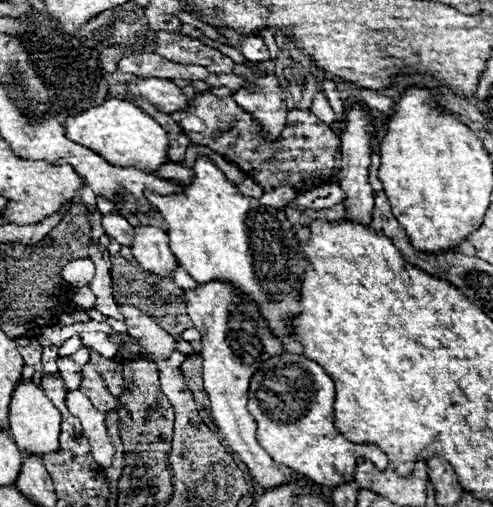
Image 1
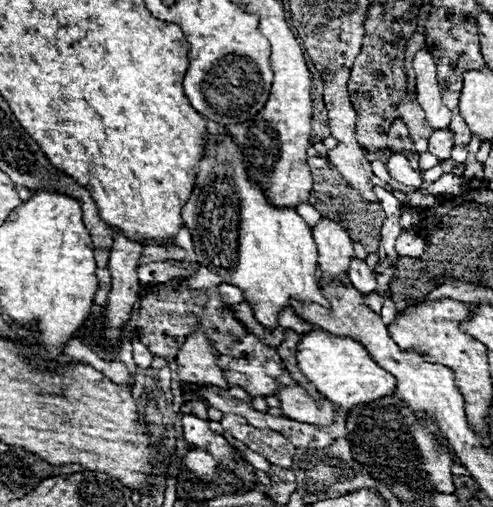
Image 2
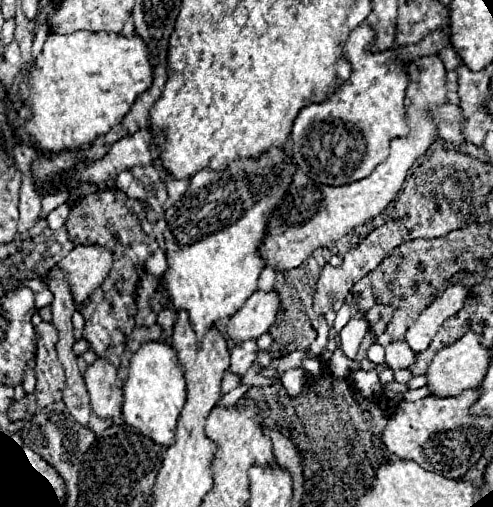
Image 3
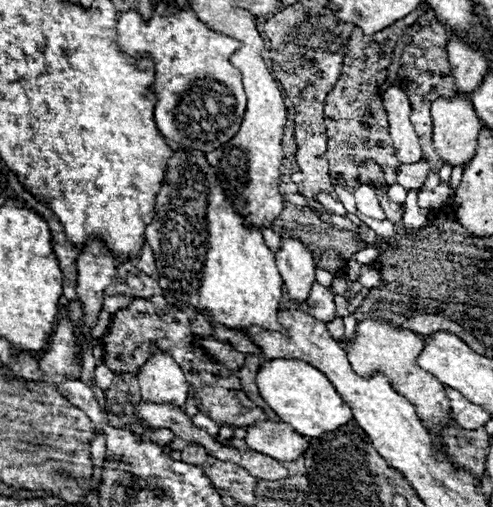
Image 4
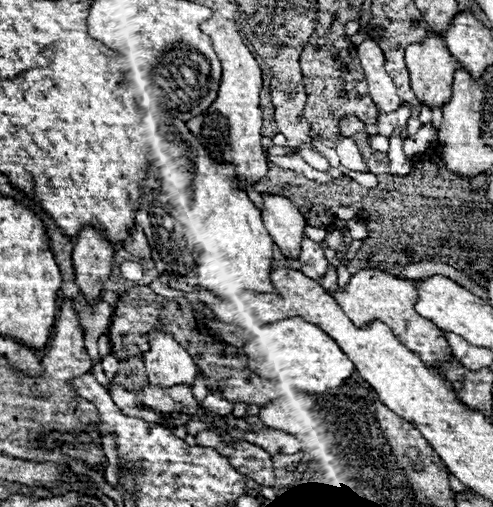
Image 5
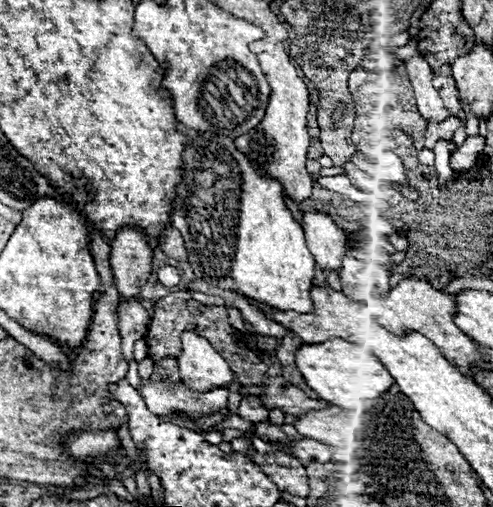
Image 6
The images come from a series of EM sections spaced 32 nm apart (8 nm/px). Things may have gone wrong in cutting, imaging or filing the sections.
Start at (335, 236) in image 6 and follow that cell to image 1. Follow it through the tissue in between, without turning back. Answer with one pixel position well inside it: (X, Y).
(149, 247)

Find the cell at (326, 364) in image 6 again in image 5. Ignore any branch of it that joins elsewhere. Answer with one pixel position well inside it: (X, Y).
(302, 354)

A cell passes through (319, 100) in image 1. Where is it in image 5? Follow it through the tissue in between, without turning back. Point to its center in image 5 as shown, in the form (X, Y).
(111, 366)

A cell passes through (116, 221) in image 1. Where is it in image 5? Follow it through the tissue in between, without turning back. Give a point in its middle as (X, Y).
(314, 263)

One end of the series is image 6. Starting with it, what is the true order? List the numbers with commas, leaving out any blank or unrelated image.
6, 5, 4, 3, 2, 1

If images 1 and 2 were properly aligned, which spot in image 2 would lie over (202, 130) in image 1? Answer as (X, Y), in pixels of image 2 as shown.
(264, 361)

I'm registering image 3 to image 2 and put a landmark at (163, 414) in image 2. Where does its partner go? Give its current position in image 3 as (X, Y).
(18, 270)

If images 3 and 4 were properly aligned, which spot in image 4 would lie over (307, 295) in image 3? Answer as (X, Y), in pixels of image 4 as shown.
(310, 218)

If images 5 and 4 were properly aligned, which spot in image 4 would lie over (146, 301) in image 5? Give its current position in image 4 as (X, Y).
(146, 313)

